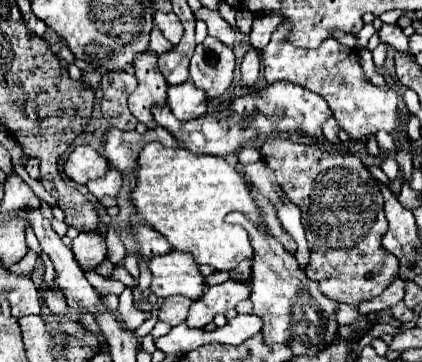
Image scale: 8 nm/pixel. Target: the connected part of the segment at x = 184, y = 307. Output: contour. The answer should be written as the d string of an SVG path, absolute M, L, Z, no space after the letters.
M168 297L168 299L164 299L164 303L158 309L158 319L168 323L170 327L180 325L188 315L190 303L192 301L186 297Z

